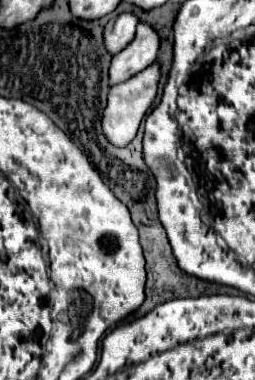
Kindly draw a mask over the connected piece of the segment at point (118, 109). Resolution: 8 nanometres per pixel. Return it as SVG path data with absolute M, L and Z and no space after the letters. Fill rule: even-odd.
M153 63L151 67L147 67L147 71L141 71L139 75L135 75L135 79L121 83L119 87L113 87L109 91L107 107L105 107L103 119L101 119L101 129L111 145L125 147L135 139L141 119L145 117L145 113L149 111L149 107L157 95L157 81L159 81L159 65Z

